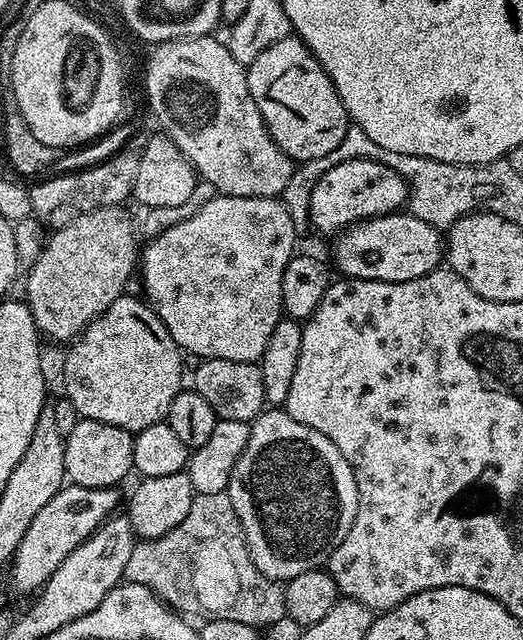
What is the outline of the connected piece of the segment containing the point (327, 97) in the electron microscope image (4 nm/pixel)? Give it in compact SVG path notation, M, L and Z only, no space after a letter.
M289 36L270 44L246 69L250 96L254 96L270 136L289 158L297 163L309 162L342 144L350 125L348 113L330 76L302 39Z

